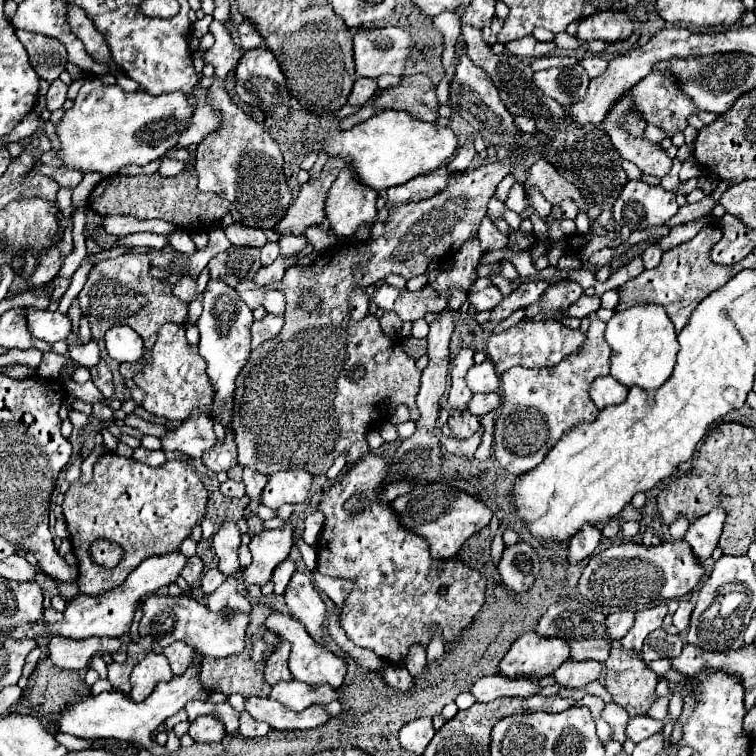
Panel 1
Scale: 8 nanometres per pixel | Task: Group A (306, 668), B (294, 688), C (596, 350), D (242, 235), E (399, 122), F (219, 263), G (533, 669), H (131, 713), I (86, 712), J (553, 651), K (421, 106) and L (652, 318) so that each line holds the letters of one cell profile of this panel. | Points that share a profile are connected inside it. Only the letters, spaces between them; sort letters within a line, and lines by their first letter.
A
B
C
D
E
F
G J
H I
K
L

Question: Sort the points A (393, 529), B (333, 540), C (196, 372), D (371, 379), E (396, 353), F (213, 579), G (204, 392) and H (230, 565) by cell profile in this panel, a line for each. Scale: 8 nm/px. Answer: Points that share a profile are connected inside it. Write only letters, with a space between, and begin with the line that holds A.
A B
C G
D E
F
H

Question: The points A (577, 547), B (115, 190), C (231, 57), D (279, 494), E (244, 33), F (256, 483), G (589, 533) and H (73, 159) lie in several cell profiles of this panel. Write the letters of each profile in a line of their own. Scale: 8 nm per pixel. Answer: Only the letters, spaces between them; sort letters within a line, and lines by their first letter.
A G
B
C
D
E
F
H

